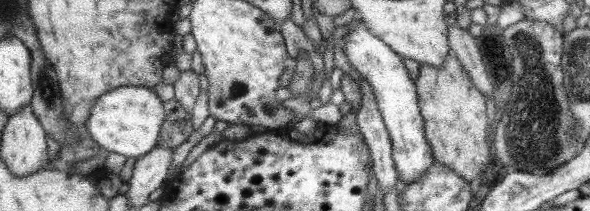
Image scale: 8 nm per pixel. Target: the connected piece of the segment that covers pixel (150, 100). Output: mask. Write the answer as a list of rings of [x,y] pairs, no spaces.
[[[120,86],[96,98],[88,120],[84,122],[84,127],[86,127],[92,141],[102,147],[102,151],[112,151],[112,153],[118,153],[125,158],[138,159],[140,155],[144,156],[156,145],[162,119],[164,119],[162,103],[150,91],[150,88]]]

